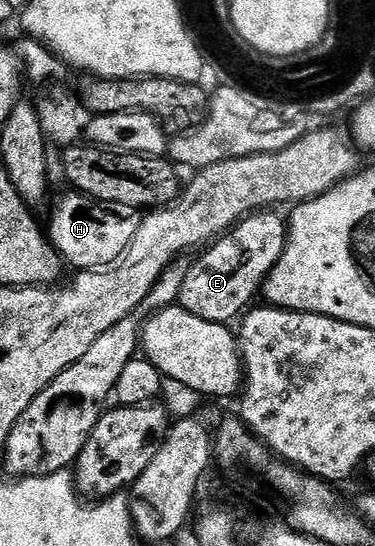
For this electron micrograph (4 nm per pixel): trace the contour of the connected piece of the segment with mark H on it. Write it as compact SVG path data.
M70 190L62 195L66 194L67 196L62 196L55 202L54 209L50 212L50 228L48 224L48 239L62 255L63 261L69 267L71 264L74 270L101 270L117 264L134 238L135 221L130 221L126 216L117 216L114 213L117 211L103 206L99 201L77 190Z

